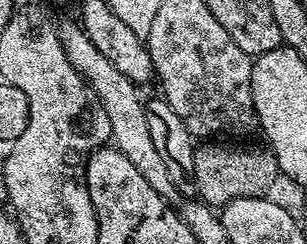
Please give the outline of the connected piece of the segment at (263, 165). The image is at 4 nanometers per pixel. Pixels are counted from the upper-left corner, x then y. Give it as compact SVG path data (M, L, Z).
M205 142L195 149L195 189L200 201L214 208L222 208L239 197L267 196L281 174L276 156L265 146L245 152L225 144L228 143Z

